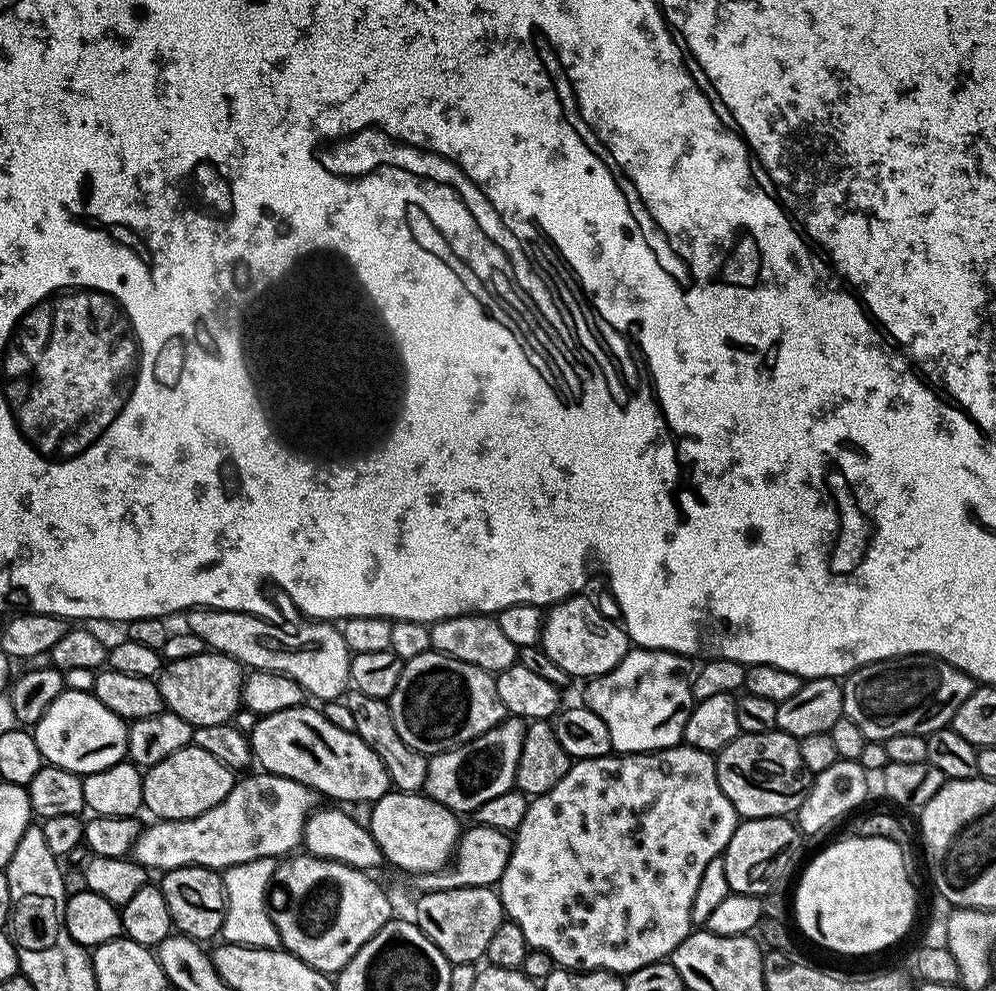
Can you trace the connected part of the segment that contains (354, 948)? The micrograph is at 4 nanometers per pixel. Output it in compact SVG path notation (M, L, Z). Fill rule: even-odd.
M307 854L289 855L287 858L281 859L276 865L276 872L272 875L272 887L268 893L268 913L272 916L274 926L280 935L280 943L285 949L298 957L302 962L306 962L314 970L335 974L341 972L343 968L350 962L350 958L354 958L354 954L358 954L358 950L362 950L362 946L366 942L370 942L370 938L374 938L374 934L378 934L378 930L382 930L382 926L386 926L386 922L393 919L392 904L388 901L388 896L371 880L367 871L351 868L337 860L323 860L317 856Z

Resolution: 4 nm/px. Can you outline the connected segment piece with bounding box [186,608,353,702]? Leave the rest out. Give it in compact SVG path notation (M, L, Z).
M194 608L187 613L187 631L198 634L202 638L205 649L213 652L221 652L223 656L234 658L245 669L270 670L271 672L286 672L298 686L312 699L319 702L339 700L349 691L350 662L353 653L346 646L346 638L342 638L339 627L332 622L304 622L297 632L291 632L288 628L279 628L271 624L271 619L262 616L252 616L248 612L235 612L234 610L222 610L221 608Z

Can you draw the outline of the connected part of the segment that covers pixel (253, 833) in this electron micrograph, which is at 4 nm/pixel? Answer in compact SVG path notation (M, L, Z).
M257 771L257 776L237 779L236 785L226 794L218 806L206 810L206 814L198 814L189 820L162 820L152 822L145 827L140 837L134 842L130 856L136 863L149 870L160 868L161 873L169 872L182 866L202 866L223 870L233 868L235 864L254 862L258 858L274 856L284 858L293 851L292 848L301 843L304 835L304 821L313 811L314 793L305 784L294 782L290 778L276 776L273 772Z

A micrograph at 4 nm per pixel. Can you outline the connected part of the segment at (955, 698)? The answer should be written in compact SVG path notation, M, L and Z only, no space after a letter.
M896 656L893 660L879 660L856 668L843 677L844 714L864 735L865 741L886 741L894 734L918 734L925 737L934 730L951 725L954 714L966 698L975 692L978 684L962 670L950 666L950 662L939 660L937 656Z

